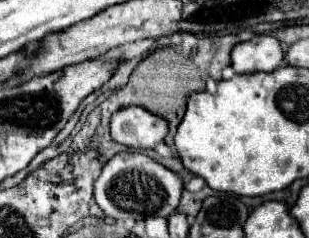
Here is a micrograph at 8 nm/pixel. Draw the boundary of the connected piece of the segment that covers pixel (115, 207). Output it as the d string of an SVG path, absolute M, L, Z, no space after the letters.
M121 152L113 156L101 170L101 176L95 180L93 198L99 208L115 220L127 220L129 216L135 220L145 220L151 216L171 216L177 210L181 192L183 180L177 172L141 152Z

